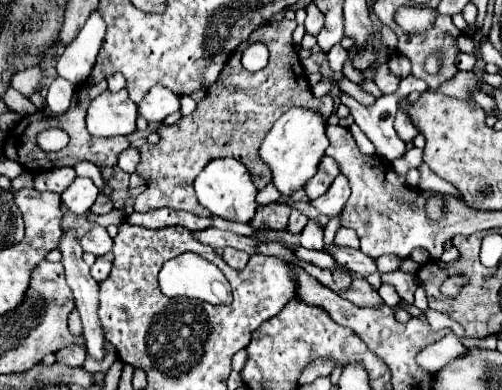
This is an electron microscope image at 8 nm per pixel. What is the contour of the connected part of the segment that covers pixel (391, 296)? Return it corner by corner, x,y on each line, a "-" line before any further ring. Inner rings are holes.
382,285
378,289
378,293
382,297
384,303
389,307
395,307
401,300
400,296
391,285

